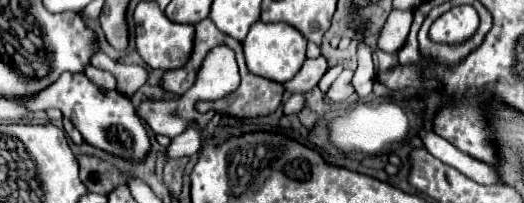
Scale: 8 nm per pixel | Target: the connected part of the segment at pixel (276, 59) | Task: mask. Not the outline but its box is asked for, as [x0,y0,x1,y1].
[242,22,306,82]

